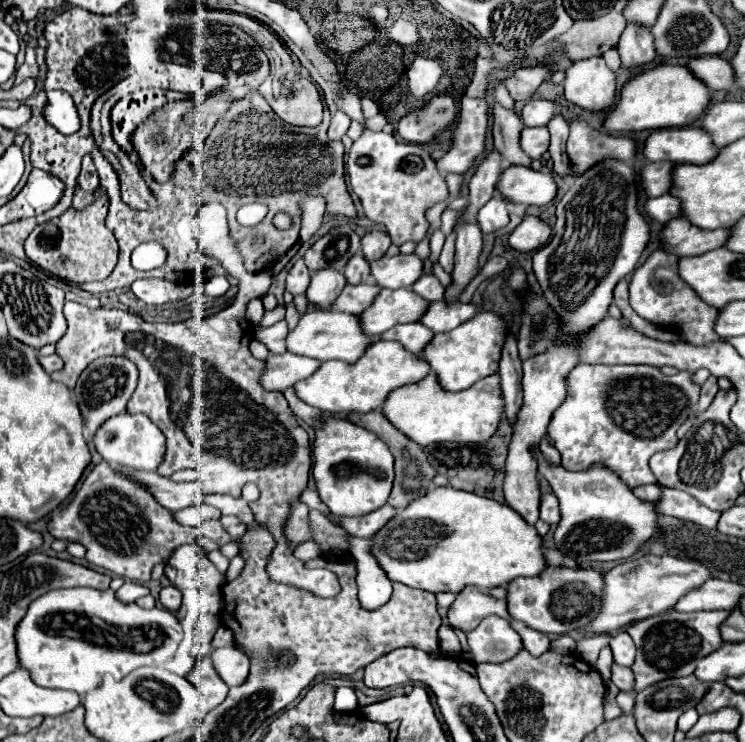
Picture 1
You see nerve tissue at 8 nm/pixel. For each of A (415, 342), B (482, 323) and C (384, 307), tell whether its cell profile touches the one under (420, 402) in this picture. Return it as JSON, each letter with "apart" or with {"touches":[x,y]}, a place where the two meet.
{"A":"apart","B":{"touches":[458,390]},"C":"apart"}

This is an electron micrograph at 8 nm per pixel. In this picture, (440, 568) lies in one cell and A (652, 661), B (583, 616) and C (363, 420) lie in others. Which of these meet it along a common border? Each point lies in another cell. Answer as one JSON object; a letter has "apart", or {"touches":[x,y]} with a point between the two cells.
{"A":"apart","B":{"touches":[526,576]},"C":{"touches":[415,499]}}

